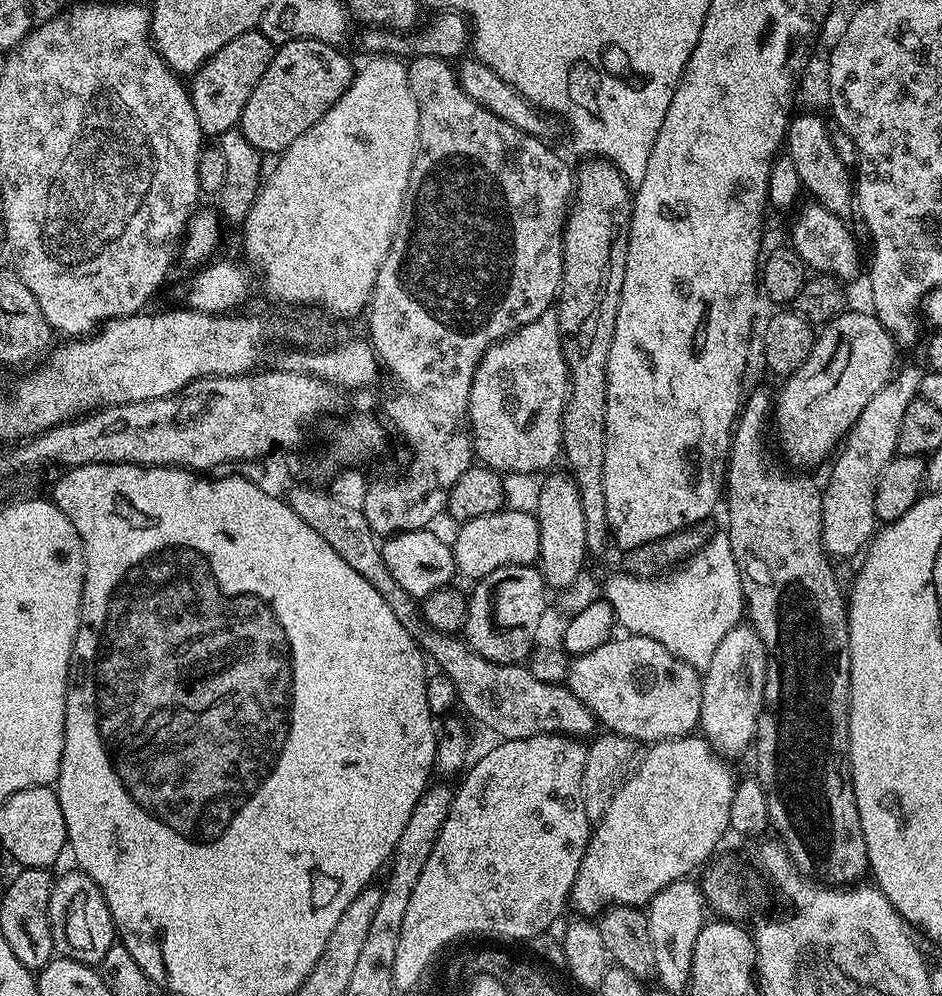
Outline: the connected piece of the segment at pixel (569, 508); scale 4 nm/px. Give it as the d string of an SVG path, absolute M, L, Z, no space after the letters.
M571 475L552 476L543 481L538 508L534 513L540 531L540 558L538 567L544 575L544 583L549 589L563 590L572 585L585 571L584 560L589 559L586 546L586 518L582 515L582 498L578 498L578 486Z

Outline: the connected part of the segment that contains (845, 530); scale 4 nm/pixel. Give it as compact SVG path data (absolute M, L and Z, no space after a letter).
M901 367L892 381L870 398L858 422L848 430L842 451L831 461L832 473L828 476L828 485L825 483L822 488L822 542L829 557L859 557L877 531L874 498L878 478L882 478L882 470L886 470L888 463L898 454L898 430L902 430L906 406L920 396L921 379L921 369Z

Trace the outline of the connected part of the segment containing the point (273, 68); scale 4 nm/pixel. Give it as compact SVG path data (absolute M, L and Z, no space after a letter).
M295 38L285 39L277 47L266 74L262 74L262 82L254 86L254 94L250 94L250 102L246 102L240 115L238 131L246 138L246 142L250 142L250 146L254 146L261 154L285 152L290 145L298 142L298 138L302 138L302 134L306 134L306 130L310 130L310 126L314 126L314 122L321 120L336 105L351 87L354 77L354 67L339 51L341 49L337 45L326 41Z

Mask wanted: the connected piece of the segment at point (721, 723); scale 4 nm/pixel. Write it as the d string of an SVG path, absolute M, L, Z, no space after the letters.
M740 622L718 644L714 658L708 663L702 676L702 710L699 731L721 757L740 756L753 747L756 727L766 703L764 687L768 677L770 653L756 629Z

